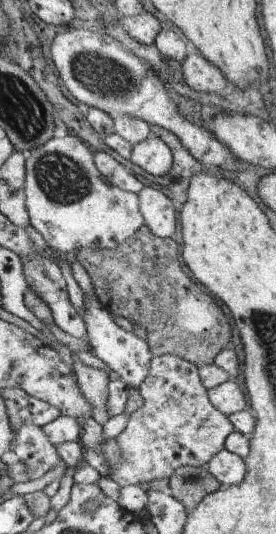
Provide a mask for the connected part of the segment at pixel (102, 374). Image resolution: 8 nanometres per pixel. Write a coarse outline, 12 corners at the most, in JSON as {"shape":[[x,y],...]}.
{"shape":[[74,353],[73,371],[81,401],[104,425],[108,373],[86,365]]}

